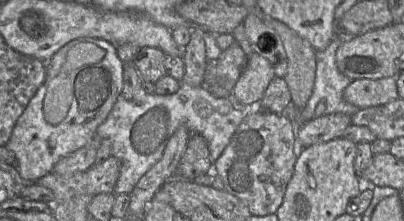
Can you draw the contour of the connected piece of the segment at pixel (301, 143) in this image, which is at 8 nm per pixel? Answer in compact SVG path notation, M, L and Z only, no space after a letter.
M343 113L326 114L307 121L298 129L298 147L306 148L342 137L350 124L351 116Z

